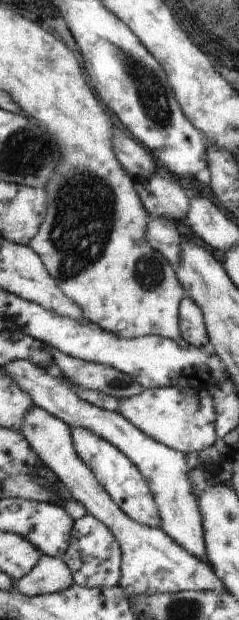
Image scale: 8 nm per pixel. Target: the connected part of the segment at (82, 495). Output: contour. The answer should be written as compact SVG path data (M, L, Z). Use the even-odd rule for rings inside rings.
M33 406L25 416L20 432L35 448L43 466L49 467L56 474L57 480L66 486L70 495L87 509L87 513L100 520L117 539L123 554L123 566L120 566L120 576L123 578L118 582L121 589L129 588L127 592L138 595L179 591L223 592L222 579L211 564L191 555L161 527L153 528L139 524L122 511L119 504L115 503L101 486L91 468L79 458L68 424L42 408Z

